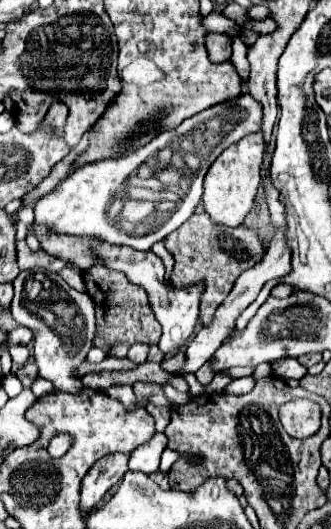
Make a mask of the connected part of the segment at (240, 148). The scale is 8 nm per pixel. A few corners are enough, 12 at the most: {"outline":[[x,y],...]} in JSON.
{"outline":[[265,141],[229,145],[205,175],[203,209],[239,227],[253,207]]}

